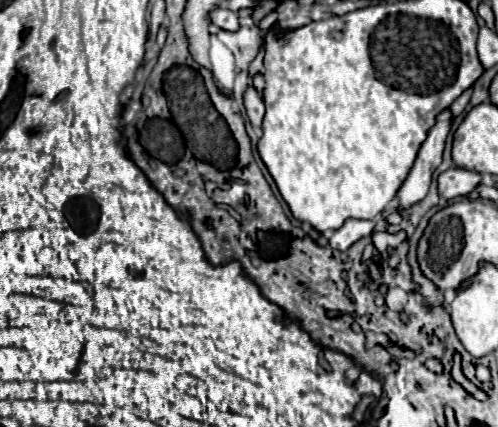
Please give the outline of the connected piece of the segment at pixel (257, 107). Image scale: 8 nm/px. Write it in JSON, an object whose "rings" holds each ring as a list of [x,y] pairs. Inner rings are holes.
{"rings":[[[248,85],[246,93],[244,93],[244,107],[246,107],[246,115],[252,123],[252,127],[260,129],[262,117],[264,117],[264,103],[262,103],[260,93],[254,89],[254,85]]]}

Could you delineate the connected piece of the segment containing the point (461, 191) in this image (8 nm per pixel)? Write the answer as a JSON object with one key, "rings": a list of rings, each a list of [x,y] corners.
{"rings":[[[450,167],[448,171],[440,173],[438,191],[440,191],[440,197],[450,201],[450,199],[468,195],[480,185],[480,181],[482,181],[482,175],[476,171],[462,169],[462,167]]]}

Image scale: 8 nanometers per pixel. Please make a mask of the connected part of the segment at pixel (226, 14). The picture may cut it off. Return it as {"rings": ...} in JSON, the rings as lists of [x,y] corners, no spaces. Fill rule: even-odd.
{"rings":[[[218,7],[210,13],[210,19],[216,27],[226,31],[238,31],[238,15],[226,7]]]}

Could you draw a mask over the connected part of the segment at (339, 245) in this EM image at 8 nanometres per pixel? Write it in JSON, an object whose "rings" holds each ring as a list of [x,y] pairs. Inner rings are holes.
{"rings":[[[348,219],[338,231],[330,233],[330,247],[338,251],[350,249],[358,239],[374,233],[374,221],[360,221],[360,219]]]}

